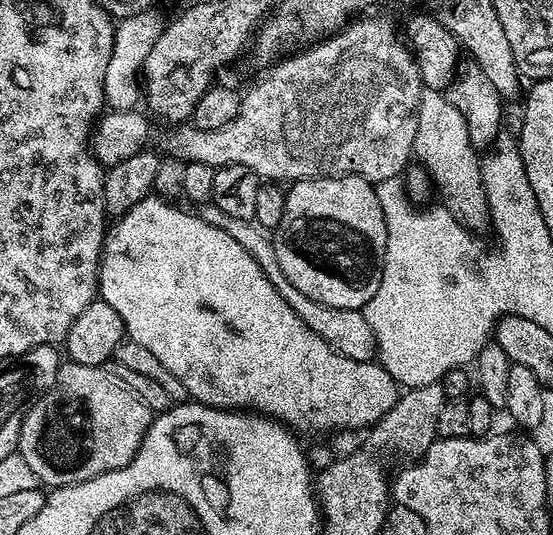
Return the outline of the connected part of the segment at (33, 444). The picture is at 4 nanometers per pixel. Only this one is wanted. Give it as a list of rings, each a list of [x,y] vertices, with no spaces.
[[[62,362],[53,386],[25,414],[17,451],[23,461],[31,465],[31,473],[35,473],[38,484],[52,489],[91,481],[103,473],[126,467],[135,457],[147,429],[153,424],[155,413],[143,405],[143,401],[139,401],[139,397],[135,397],[135,393],[131,393],[124,383],[116,378],[109,379],[107,372],[105,367]]]

